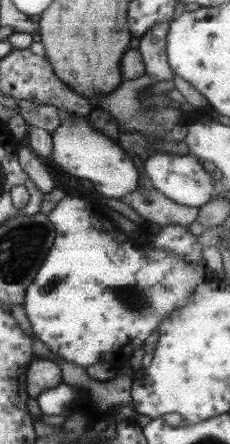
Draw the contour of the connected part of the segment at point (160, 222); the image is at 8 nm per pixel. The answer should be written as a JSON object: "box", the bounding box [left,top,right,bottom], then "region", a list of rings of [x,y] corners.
{"box":[120,175,198,227],"region":[[[142,175],[139,176],[138,183],[139,186],[120,201],[131,206],[141,218],[149,223],[154,222],[159,227],[188,226],[196,220],[198,208],[173,203],[147,184],[147,180]]]}

